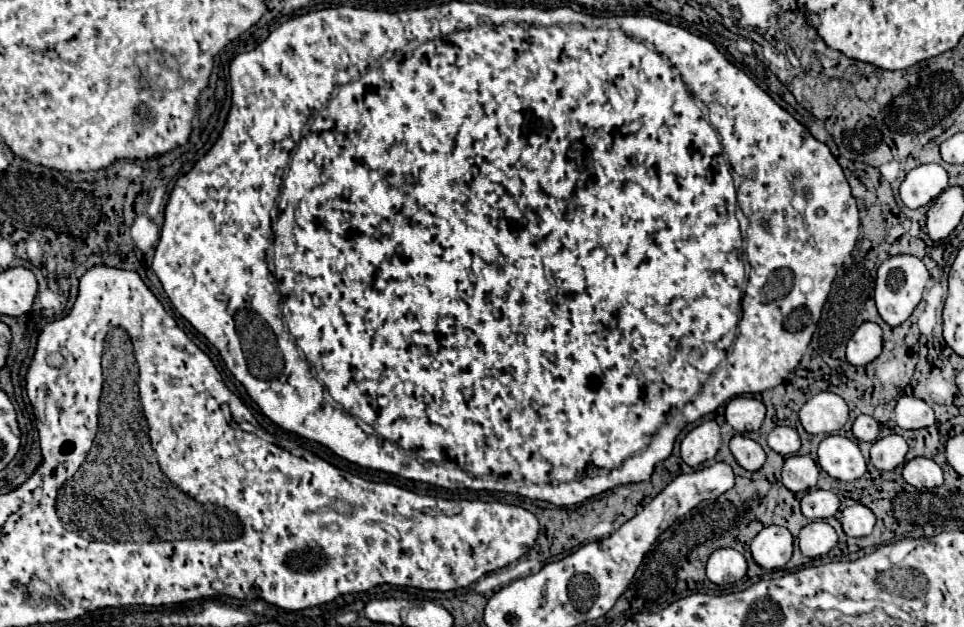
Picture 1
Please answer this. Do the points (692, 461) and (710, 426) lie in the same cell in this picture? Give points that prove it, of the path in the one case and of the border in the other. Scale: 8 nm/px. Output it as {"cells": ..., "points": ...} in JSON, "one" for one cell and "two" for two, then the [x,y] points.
{"cells":"one","points":[[693,460],[696,438]]}

